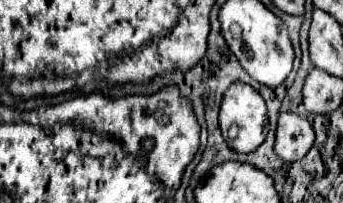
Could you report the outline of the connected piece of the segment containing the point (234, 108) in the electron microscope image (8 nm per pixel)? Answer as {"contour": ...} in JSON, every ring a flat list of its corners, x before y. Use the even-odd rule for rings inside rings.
{"contour":[[233,83,219,109,219,129,227,145,239,153,251,153,267,135,267,107,263,97,247,83],[231,127,237,127,237,135,231,137]]}

